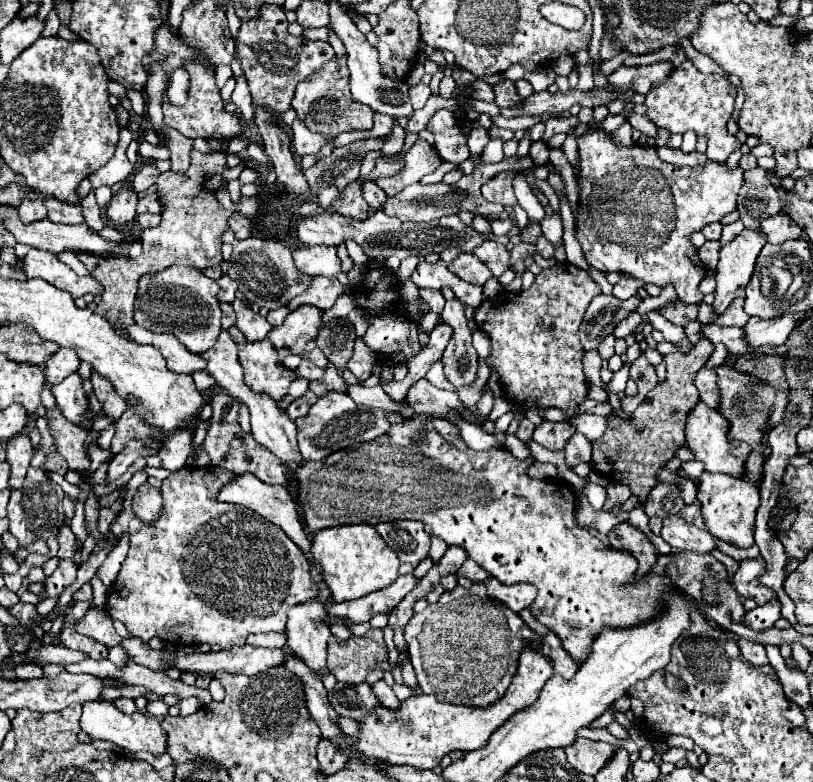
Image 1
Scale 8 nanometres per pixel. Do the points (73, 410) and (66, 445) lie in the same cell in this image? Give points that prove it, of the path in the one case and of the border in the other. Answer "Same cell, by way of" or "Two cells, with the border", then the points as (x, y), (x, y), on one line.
Two cells, with the border (57, 406), (59, 406), (61, 413), (65, 416), (65, 419), (67, 419), (67, 421), (70, 421), (73, 425), (76, 425), (78, 428), (90, 432)

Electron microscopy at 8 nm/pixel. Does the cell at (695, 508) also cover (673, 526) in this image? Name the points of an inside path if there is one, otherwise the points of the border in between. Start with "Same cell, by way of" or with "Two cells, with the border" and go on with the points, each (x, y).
Two cells, with the border (678, 514), (683, 519), (686, 519), (690, 524), (696, 525), (696, 528), (702, 530), (705, 529)

